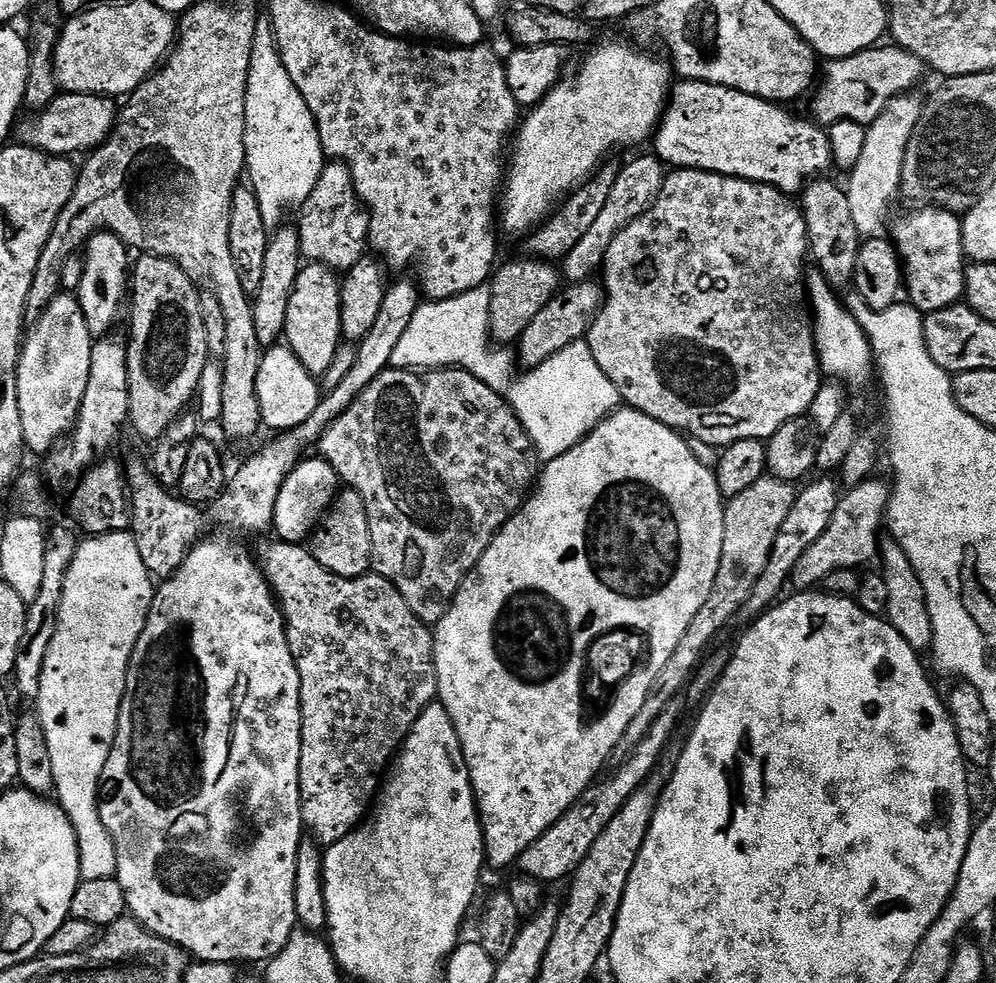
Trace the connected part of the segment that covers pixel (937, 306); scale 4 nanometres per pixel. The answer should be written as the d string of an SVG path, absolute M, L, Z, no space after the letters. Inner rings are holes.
M921 207L913 216L900 216L891 221L890 239L900 256L902 284L907 299L925 314L961 303L964 294L966 257L962 242L962 220L945 208Z

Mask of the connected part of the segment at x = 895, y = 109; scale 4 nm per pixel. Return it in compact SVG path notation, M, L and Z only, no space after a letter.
M905 94L890 102L886 110L872 124L867 125L865 146L858 164L850 171L851 180L846 184L850 198L850 212L854 224L858 227L861 237L876 238L887 227L890 206L899 195L902 166L906 158L906 146L910 146L910 138L918 126L924 113L925 101L919 100L916 94Z

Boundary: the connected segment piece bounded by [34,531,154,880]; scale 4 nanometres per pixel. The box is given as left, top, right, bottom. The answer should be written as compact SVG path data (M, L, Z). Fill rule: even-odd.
M131 531L88 536L77 543L70 570L66 574L66 586L62 590L54 638L50 642L50 650L46 650L46 662L42 666L42 686L34 701L34 712L39 716L40 725L46 734L50 766L54 766L55 799L70 818L78 838L81 880L113 878L116 874L116 847L106 826L102 826L100 821L100 779L118 730L128 663L148 621L153 595L154 577L146 570L142 554L138 554L138 546Z

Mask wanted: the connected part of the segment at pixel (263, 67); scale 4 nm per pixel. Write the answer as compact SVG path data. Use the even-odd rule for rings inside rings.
M261 15L254 30L254 46L250 54L250 70L248 71L248 89L246 90L246 130L244 131L244 166L246 180L252 193L258 198L258 206L262 210L262 222L270 230L275 230L285 223L284 215L288 211L299 209L301 204L310 198L310 190L322 178L322 170L326 163L324 147L318 134L318 126L314 122L314 114L310 106L306 106L306 98L294 86L290 74L286 74L286 66L282 62L280 52L276 49L276 39L272 33L272 19Z

